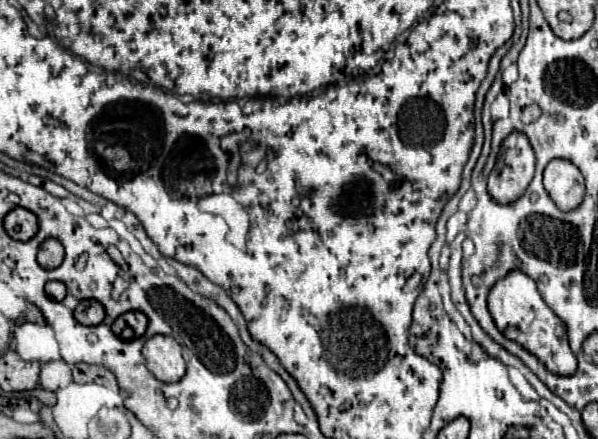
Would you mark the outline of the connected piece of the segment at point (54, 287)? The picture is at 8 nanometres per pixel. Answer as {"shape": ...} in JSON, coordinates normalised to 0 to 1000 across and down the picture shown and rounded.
{"shape":[[[80,642],[77,647],[77,656],[74,656],[74,665],[84,674],[84,679],[90,679],[90,683],[97,683],[97,688],[104,688],[107,683],[107,674],[110,674],[110,651],[104,647],[104,642]]]}

